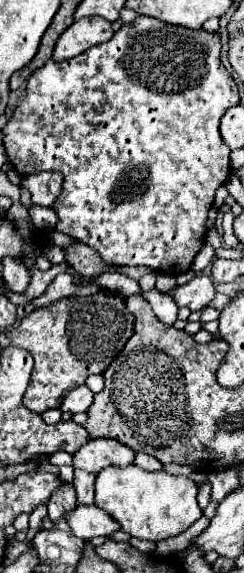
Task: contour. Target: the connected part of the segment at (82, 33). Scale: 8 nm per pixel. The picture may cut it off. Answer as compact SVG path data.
M89 16L75 20L57 40L53 60L63 62L69 58L75 58L89 50L91 46L97 46L101 42L107 42L113 36L113 24L101 16Z

